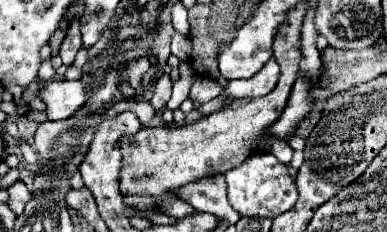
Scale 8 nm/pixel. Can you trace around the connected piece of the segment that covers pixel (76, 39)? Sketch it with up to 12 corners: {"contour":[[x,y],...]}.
{"contour":[[73,19],[61,43],[61,59],[73,65],[81,49],[79,21]]}

